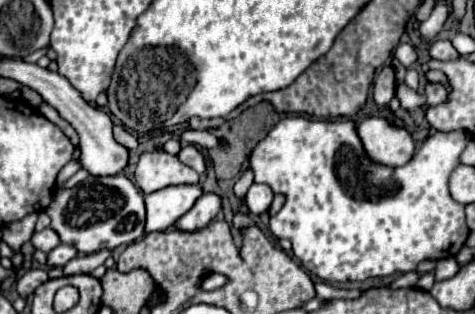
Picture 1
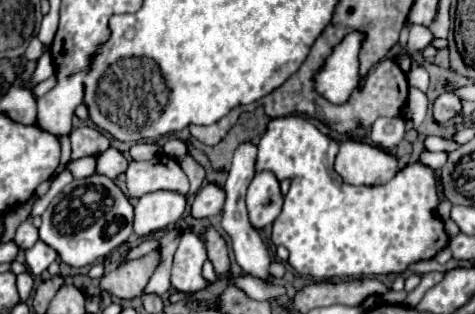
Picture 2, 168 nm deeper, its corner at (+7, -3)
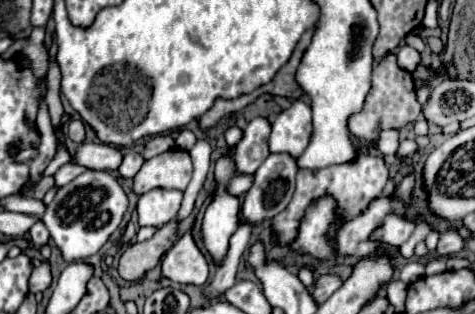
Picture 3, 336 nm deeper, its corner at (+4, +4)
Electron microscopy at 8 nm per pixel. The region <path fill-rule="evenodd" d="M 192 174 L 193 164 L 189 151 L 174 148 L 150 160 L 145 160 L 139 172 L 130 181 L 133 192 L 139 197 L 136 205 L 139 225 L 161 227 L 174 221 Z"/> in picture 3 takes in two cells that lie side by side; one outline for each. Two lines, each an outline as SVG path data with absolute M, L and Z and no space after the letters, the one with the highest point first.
M174 148L145 160L139 172L131 179L130 185L138 197L154 188L184 191L192 174L193 164L189 151Z
M154 188L138 199L137 218L141 227L161 227L174 221L182 202L184 191Z

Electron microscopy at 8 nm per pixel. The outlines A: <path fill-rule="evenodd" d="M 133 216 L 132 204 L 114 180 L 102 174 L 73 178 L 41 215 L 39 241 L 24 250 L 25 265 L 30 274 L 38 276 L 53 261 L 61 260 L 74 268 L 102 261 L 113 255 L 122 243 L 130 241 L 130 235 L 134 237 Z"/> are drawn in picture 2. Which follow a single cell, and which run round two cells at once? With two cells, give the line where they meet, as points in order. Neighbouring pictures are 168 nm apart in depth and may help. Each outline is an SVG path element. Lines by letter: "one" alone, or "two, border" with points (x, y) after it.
A: two, border (39, 240), (43, 240), (57, 254), (58, 260)

